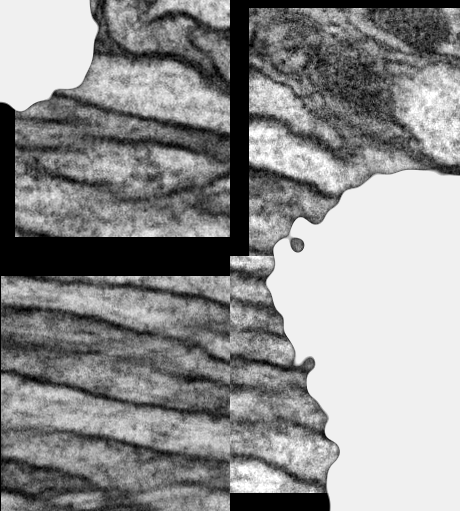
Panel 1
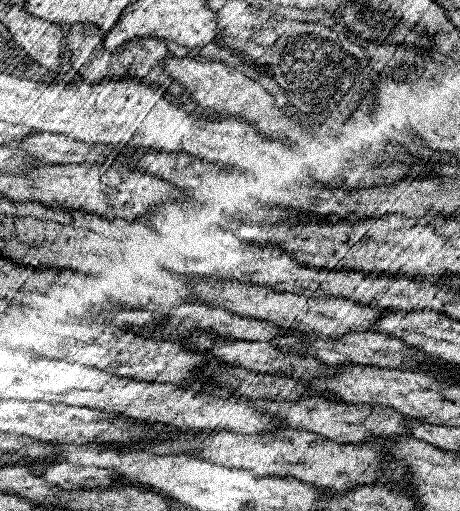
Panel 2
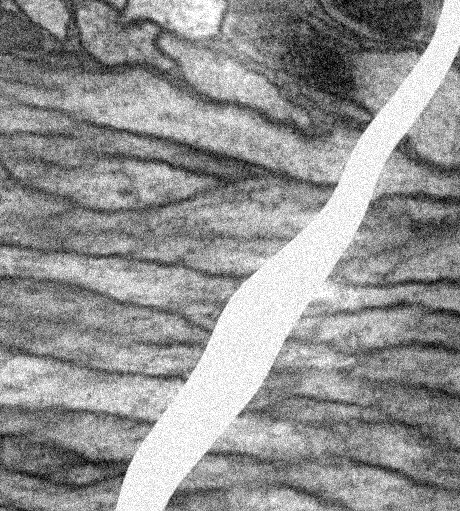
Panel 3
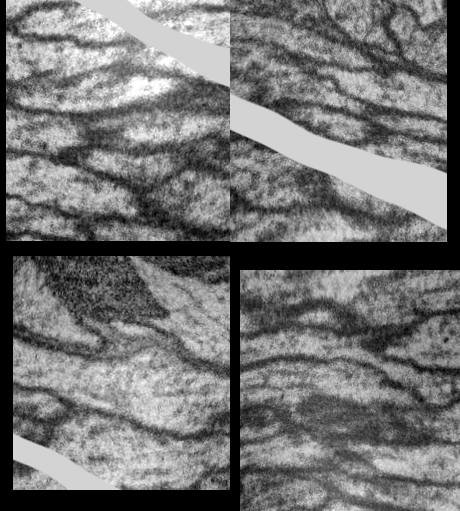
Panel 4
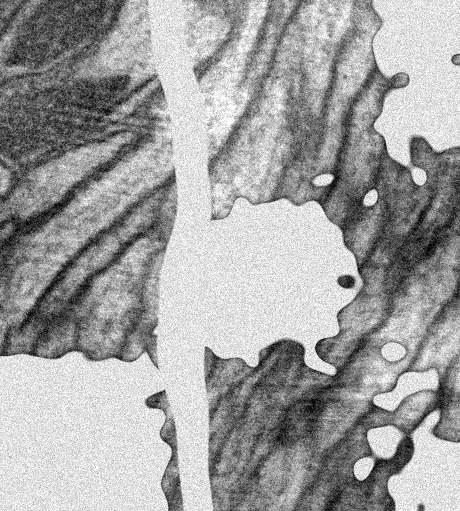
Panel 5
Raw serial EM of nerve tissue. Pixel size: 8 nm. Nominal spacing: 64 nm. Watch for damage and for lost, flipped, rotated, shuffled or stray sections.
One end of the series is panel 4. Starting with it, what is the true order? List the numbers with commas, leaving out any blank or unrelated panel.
4, 5, 3, 1, 2

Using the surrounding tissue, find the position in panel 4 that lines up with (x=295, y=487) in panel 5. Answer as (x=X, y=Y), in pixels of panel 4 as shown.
(x=259, y=435)

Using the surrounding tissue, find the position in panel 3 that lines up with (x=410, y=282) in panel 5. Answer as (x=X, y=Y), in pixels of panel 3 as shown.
(x=285, y=421)

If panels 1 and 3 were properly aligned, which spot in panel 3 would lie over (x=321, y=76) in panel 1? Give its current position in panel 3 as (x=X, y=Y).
(x=298, y=66)

